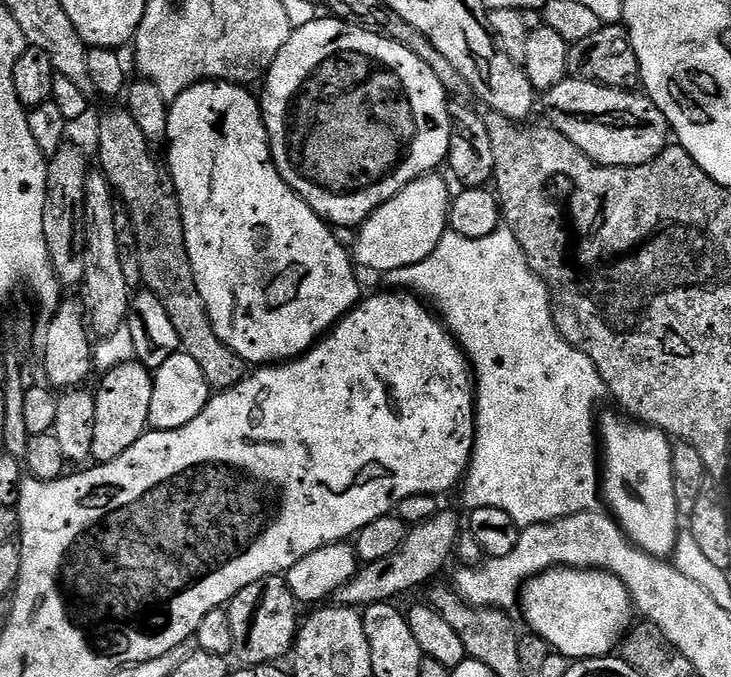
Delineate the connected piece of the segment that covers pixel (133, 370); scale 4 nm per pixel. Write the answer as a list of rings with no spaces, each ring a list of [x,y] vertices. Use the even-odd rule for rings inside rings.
[[[133,359],[122,362],[112,369],[105,371],[100,377],[100,385],[94,388],[96,405],[94,406],[94,444],[91,459],[96,464],[114,462],[138,438],[142,438],[149,431],[151,399],[154,395],[155,382],[153,373],[145,364]]]

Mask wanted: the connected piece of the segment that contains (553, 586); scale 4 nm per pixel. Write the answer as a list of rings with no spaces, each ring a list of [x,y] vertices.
[[[553,568],[524,584],[518,600],[520,611],[533,635],[540,636],[553,651],[569,660],[584,660],[611,655],[631,629],[634,619],[632,596],[616,575],[600,569]]]

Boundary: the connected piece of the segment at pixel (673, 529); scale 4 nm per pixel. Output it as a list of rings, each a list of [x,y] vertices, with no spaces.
[[[608,412],[598,420],[603,503],[608,503],[607,511],[637,548],[651,556],[671,557],[682,531],[682,516],[676,506],[674,490],[673,441],[667,432],[620,416]]]

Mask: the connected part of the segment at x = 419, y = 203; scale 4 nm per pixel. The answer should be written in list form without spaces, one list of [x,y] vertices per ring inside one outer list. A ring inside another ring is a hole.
[[[429,174],[410,182],[394,198],[372,211],[371,216],[359,225],[354,247],[354,260],[361,269],[387,274],[414,266],[422,258],[434,254],[434,246],[442,239],[448,227],[450,191],[440,174]]]

